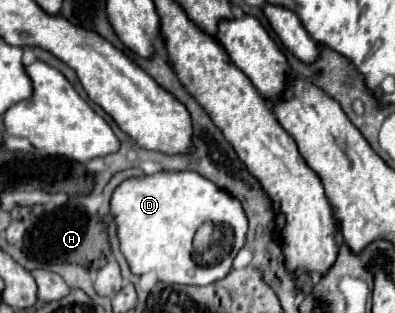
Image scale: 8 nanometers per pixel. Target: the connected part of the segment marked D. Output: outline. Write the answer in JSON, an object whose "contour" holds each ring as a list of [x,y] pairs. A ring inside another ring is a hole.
{"contour":[[[160,171],[154,175],[128,177],[114,189],[110,213],[114,215],[120,251],[126,257],[130,271],[136,275],[152,271],[162,283],[210,285],[226,277],[232,259],[244,247],[248,231],[248,221],[240,201],[196,171]],[[204,221],[214,225],[224,223],[220,261],[210,265],[200,261],[198,255],[194,257],[194,235]]]}

